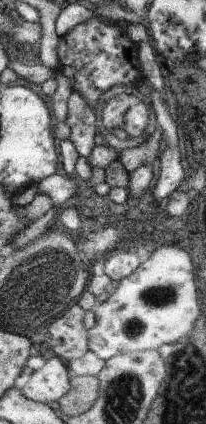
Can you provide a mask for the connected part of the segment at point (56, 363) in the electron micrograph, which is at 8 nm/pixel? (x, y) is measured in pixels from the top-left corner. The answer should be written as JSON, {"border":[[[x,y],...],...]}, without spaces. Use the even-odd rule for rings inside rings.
{"border":[[[55,355],[45,358],[43,366],[29,375],[28,382],[25,382],[20,392],[33,402],[50,405],[69,390],[69,370]]]}

